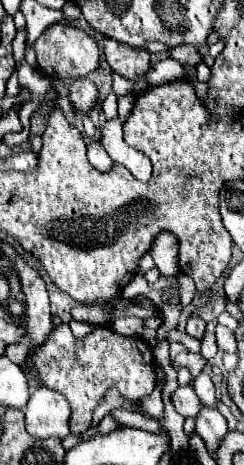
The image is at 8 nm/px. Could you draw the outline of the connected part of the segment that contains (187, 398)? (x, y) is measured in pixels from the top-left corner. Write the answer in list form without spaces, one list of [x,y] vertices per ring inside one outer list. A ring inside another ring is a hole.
[[[190,384],[180,386],[172,394],[172,404],[174,404],[176,412],[182,414],[184,418],[188,418],[188,416],[194,418],[198,414],[198,410],[200,410],[200,400],[198,400],[198,396],[196,396],[196,392],[194,392],[194,388]]]

